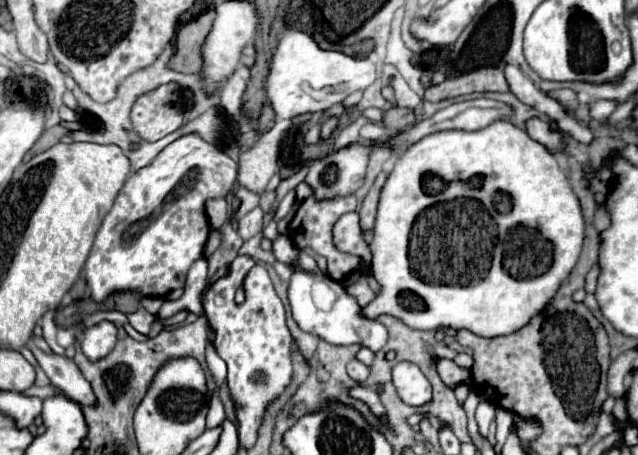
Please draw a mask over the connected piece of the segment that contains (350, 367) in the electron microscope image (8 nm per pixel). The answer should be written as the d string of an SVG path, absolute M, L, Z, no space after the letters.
M353 358L353 360L347 364L347 374L349 374L353 380L363 382L363 380L367 380L367 376L369 376L369 368L367 368L363 362L359 362L357 358Z

